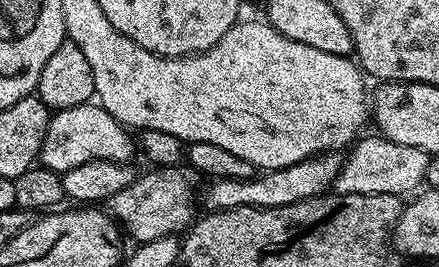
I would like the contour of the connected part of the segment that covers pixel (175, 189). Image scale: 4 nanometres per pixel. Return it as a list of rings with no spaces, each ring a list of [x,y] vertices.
[[[178,164],[152,167],[147,171],[149,173],[144,173],[141,177],[139,174],[130,183],[130,187],[110,195],[106,203],[106,212],[136,243],[183,234],[198,217],[198,174],[195,169]]]

